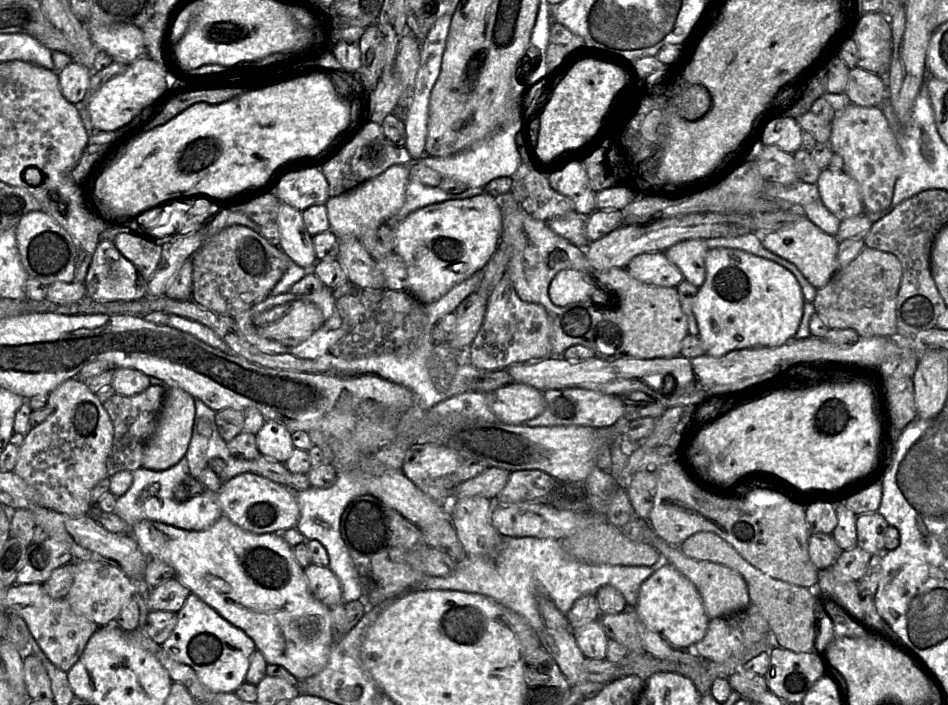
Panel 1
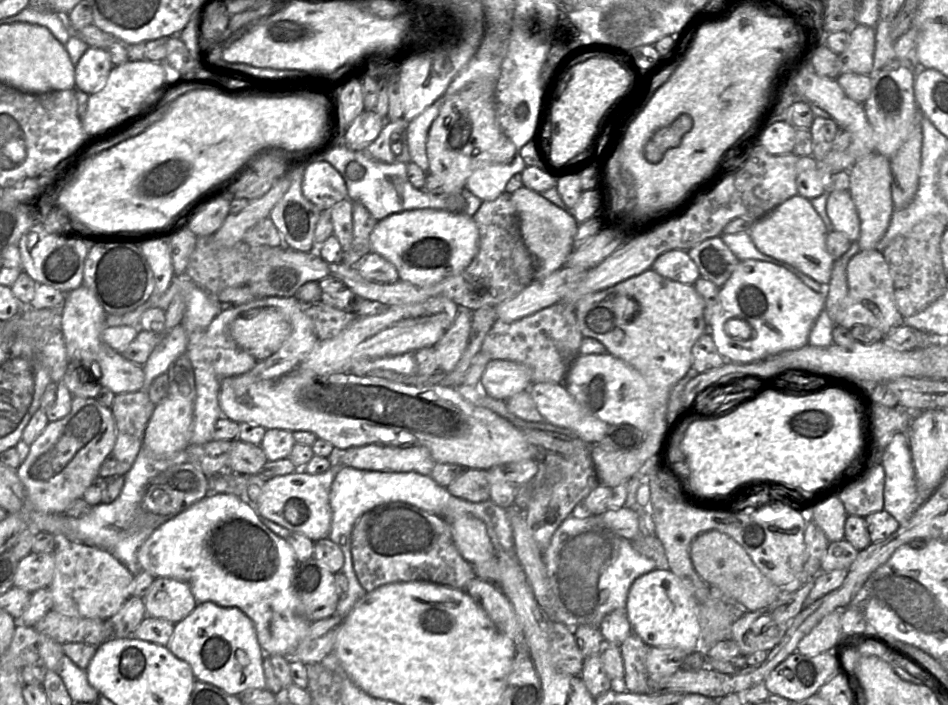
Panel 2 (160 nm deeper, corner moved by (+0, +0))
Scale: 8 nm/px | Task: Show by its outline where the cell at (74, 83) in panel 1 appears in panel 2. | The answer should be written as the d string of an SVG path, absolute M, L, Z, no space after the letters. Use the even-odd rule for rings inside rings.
M89 46L75 64L75 88L88 94L95 92L112 67L106 49Z

